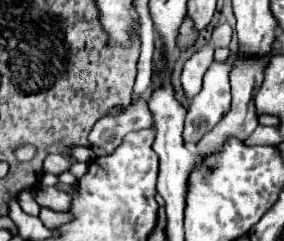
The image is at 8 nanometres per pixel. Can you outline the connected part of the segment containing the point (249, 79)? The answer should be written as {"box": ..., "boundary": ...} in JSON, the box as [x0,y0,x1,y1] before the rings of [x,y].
{"box":[198,53,268,159],"boundary":[[[234,53],[232,59],[232,71],[230,71],[230,85],[232,85],[232,109],[230,113],[208,133],[204,135],[204,139],[200,139],[198,143],[198,159],[212,153],[212,151],[220,151],[222,143],[226,141],[226,137],[238,137],[238,139],[246,139],[256,127],[258,127],[258,117],[256,117],[256,107],[252,103],[256,91],[262,85],[264,79],[264,69],[266,69],[268,61],[266,59],[240,59],[240,55]]]}

